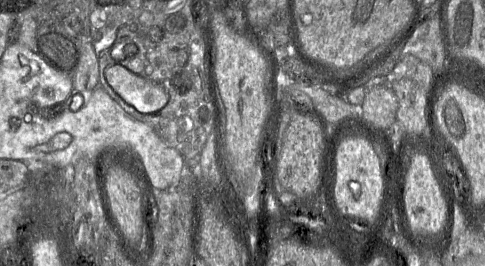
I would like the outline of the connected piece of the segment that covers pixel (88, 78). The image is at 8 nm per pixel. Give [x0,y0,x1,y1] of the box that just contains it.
[73,40,100,91]

